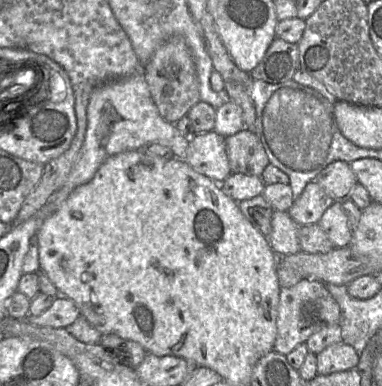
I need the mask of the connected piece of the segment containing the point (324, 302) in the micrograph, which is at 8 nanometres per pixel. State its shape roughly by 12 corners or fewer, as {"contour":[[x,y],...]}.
{"contour":[[323,282],[281,288],[273,350],[287,355],[339,324]]}

